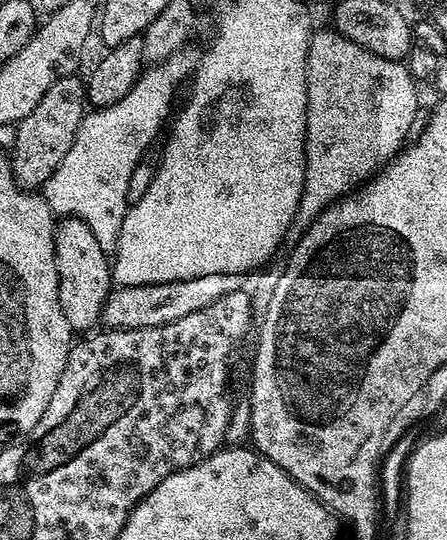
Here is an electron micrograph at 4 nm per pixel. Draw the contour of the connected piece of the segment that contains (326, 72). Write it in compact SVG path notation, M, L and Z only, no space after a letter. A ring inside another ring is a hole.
M319 30L310 37L307 56L305 179L303 196L287 235L288 241L293 244L309 231L311 224L328 206L332 206L337 199L346 197L354 187L364 183L389 159L401 152L407 139L414 133L413 121L417 118L418 83L409 74L409 67L404 61L392 62L383 56L375 56L375 52L359 48L359 44L347 40L347 36L343 36L338 30Z

